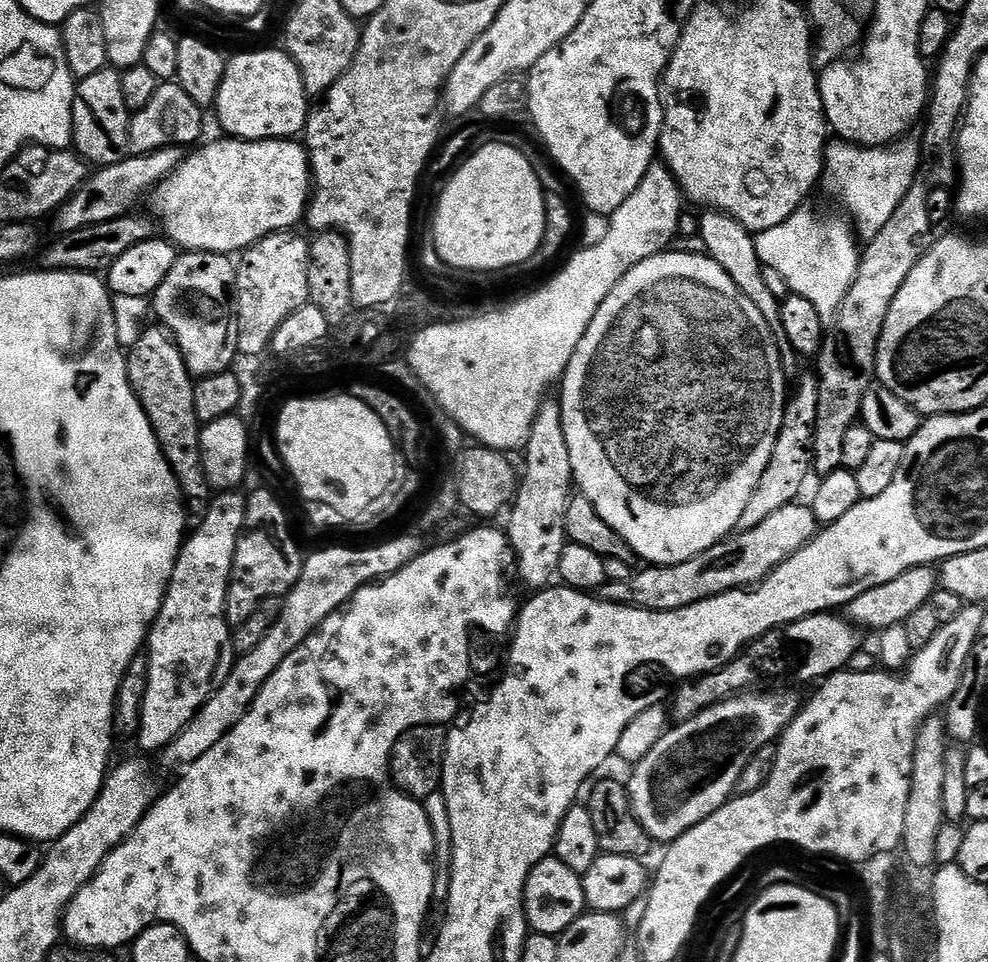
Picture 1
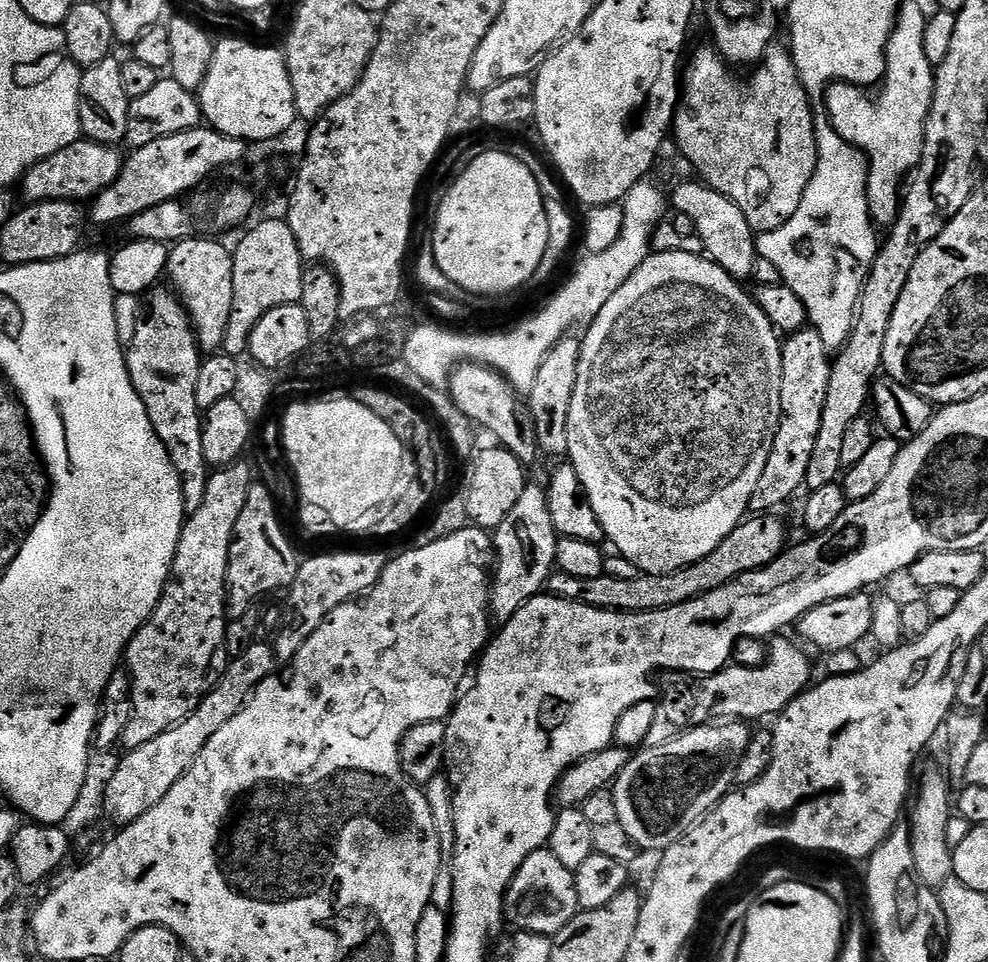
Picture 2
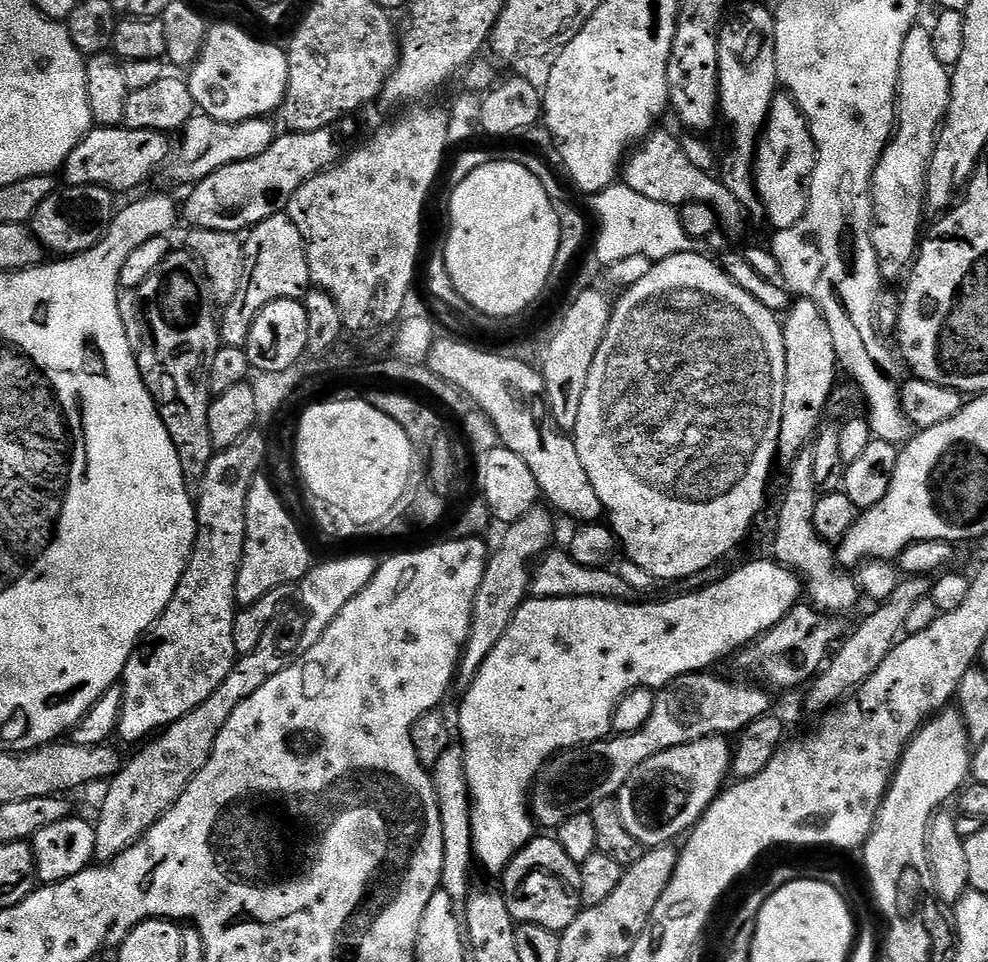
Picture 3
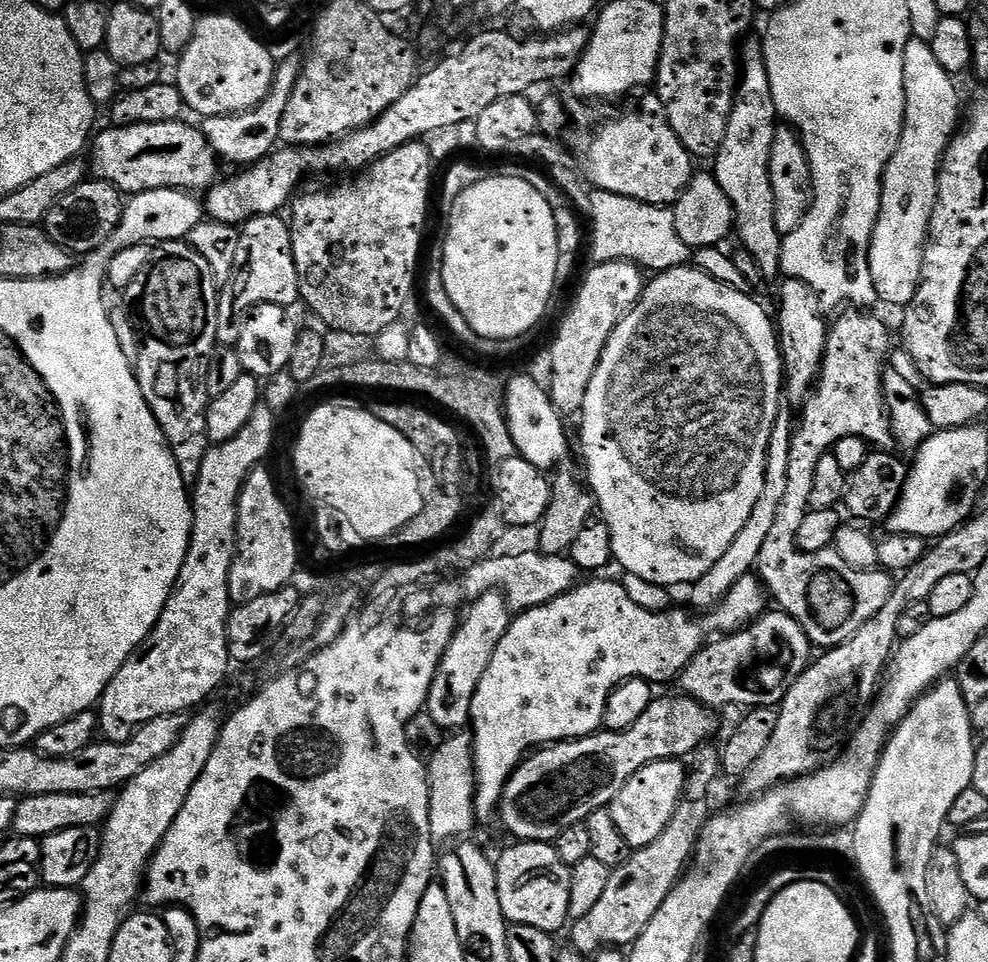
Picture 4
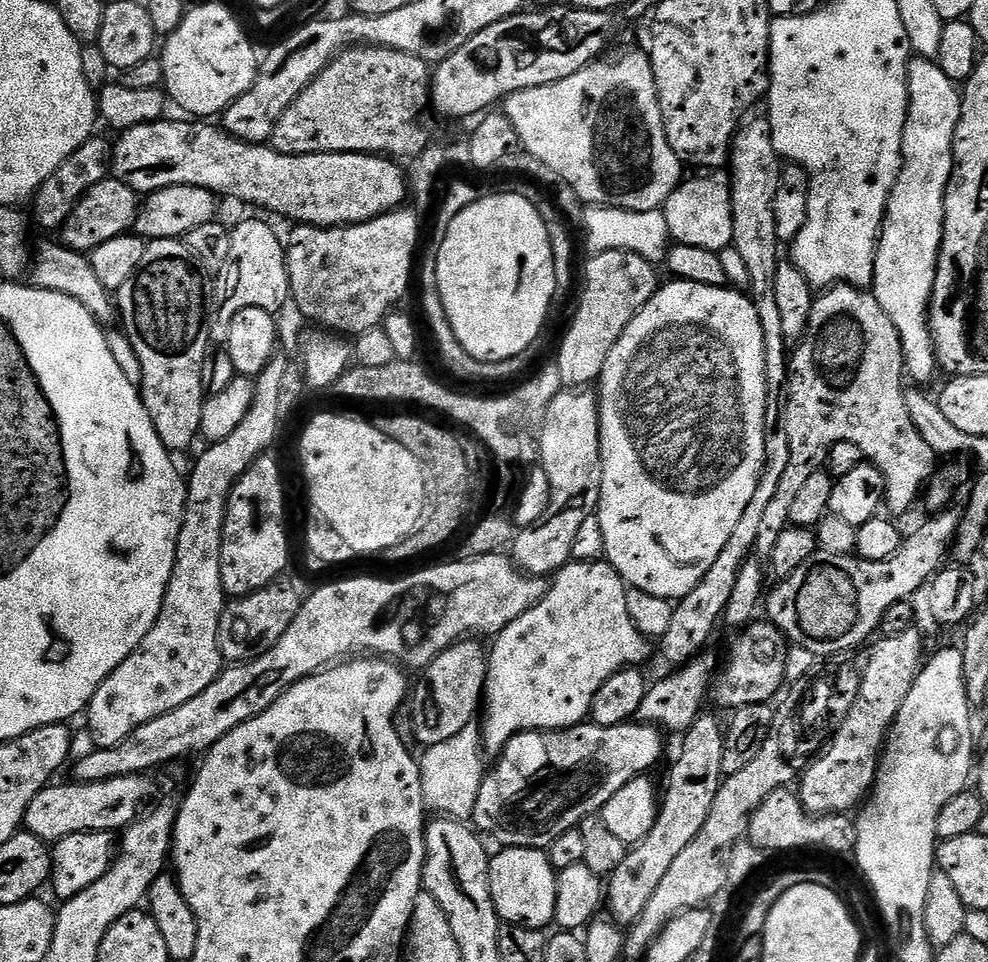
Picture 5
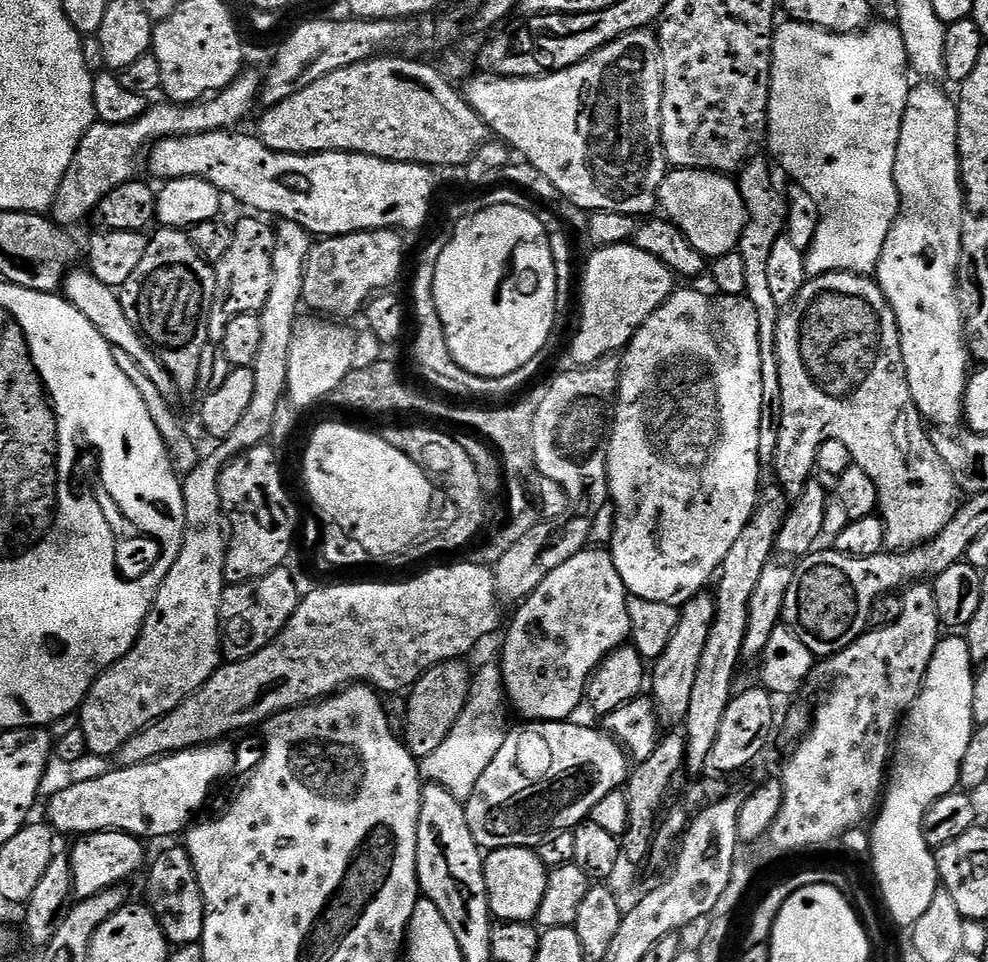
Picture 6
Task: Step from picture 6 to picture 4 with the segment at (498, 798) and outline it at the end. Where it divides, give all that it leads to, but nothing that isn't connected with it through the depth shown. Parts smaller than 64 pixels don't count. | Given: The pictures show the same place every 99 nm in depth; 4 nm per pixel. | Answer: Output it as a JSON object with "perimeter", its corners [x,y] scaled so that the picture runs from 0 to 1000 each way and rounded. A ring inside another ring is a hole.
{"perimeter":[[[683,721],[684,723],[665,722],[660,732],[638,755],[629,761],[608,759],[600,765],[590,765],[588,769],[569,769],[566,773],[548,775],[526,791],[526,795],[518,802],[518,808],[512,813],[510,824],[506,831],[504,852],[510,856],[510,861],[516,868],[522,869],[526,875],[562,875],[565,867],[573,863],[573,859],[590,857],[601,842],[615,840],[619,831],[634,817],[634,813],[650,796],[667,790],[688,790],[692,786],[699,787],[705,778],[714,777],[717,769],[725,761],[725,748],[722,737],[697,723]]]}

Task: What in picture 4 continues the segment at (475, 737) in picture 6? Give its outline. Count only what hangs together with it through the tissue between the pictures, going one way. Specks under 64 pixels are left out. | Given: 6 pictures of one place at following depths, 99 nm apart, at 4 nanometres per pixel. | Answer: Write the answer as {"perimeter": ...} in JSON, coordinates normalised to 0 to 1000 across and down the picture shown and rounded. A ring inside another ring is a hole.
{"perimeter":[[[466,759],[461,763],[454,764],[447,771],[447,775],[443,775],[443,780],[439,780],[437,785],[432,787],[431,797],[433,800],[433,820],[435,821],[435,863],[437,864],[438,874],[453,873],[449,875],[457,875],[463,871],[470,871],[475,868],[474,864],[484,857],[482,851],[482,793],[478,791],[478,762],[474,759]]]}

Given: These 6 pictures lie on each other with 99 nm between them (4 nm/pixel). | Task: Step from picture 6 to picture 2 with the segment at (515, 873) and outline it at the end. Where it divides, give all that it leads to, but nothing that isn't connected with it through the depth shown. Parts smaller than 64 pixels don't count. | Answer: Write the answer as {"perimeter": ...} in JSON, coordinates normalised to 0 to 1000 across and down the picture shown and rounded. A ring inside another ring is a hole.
{"perimeter":[[[554,884],[536,888],[514,922],[510,947],[513,955],[523,960],[521,964],[525,968],[562,973],[588,947],[580,903],[569,900],[569,896],[565,896],[565,892]]]}

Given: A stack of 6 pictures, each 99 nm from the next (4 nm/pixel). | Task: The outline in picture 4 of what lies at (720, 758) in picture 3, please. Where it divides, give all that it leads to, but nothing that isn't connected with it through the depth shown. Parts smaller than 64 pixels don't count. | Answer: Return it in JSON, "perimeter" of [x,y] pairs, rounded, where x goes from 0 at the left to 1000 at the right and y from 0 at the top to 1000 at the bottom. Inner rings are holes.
{"perimeter":[[[667,790],[658,792],[646,800],[626,821],[626,825],[619,831],[617,843],[626,863],[630,863],[630,871],[641,884],[658,879],[670,863],[682,850],[682,842],[687,838],[690,828],[694,823],[694,798],[688,790]]]}

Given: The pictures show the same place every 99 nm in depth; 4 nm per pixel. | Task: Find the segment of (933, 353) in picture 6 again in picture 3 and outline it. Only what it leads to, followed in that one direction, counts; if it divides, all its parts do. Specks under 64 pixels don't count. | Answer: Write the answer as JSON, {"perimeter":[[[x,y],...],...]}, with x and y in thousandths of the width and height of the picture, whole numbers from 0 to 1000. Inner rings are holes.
{"perimeter":[[[925,27],[915,37],[915,47],[911,57],[911,88],[907,90],[907,132],[902,147],[895,152],[895,159],[883,178],[883,232],[881,244],[883,261],[889,271],[889,283],[892,288],[903,291],[906,287],[914,288],[922,275],[928,261],[929,251],[933,245],[931,223],[937,220],[935,190],[939,184],[939,169],[947,151],[947,140],[955,128],[955,119],[962,106],[962,75],[949,64],[943,48],[943,35],[938,28]]]}

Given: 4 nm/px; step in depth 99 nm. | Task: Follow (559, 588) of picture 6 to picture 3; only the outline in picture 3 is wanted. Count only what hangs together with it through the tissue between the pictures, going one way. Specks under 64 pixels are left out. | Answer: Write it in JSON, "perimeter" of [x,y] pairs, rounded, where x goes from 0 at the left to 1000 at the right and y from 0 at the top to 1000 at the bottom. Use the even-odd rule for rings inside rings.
{"perimeter":[[[761,582],[750,590],[742,593],[738,599],[722,605],[718,611],[710,615],[696,615],[693,620],[684,620],[681,624],[668,624],[665,628],[626,628],[624,623],[609,624],[595,622],[557,622],[545,624],[535,622],[520,638],[520,647],[516,647],[516,655],[508,659],[508,667],[496,676],[496,684],[488,688],[484,701],[477,711],[473,712],[470,729],[466,732],[466,761],[464,757],[464,773],[470,783],[470,805],[474,814],[474,831],[478,835],[478,889],[481,897],[486,898],[494,906],[509,907],[514,897],[522,891],[540,871],[540,853],[536,847],[536,820],[544,807],[556,790],[572,783],[602,773],[614,766],[619,761],[619,743],[630,730],[634,721],[638,721],[644,715],[667,717],[675,711],[687,705],[687,703],[699,703],[701,699],[716,700],[721,696],[728,686],[733,686],[737,681],[748,679],[757,673],[762,665],[778,657],[800,633],[806,631],[812,624],[811,600],[789,589],[784,582]]]}

